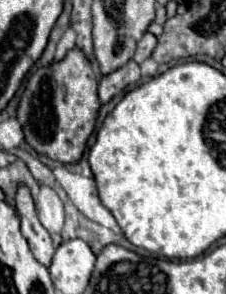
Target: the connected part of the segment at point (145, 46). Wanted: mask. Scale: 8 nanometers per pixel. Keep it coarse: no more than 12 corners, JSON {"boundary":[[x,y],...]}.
{"boundary":[[145,33],[137,45],[133,59],[137,63],[153,53],[157,39]]}

